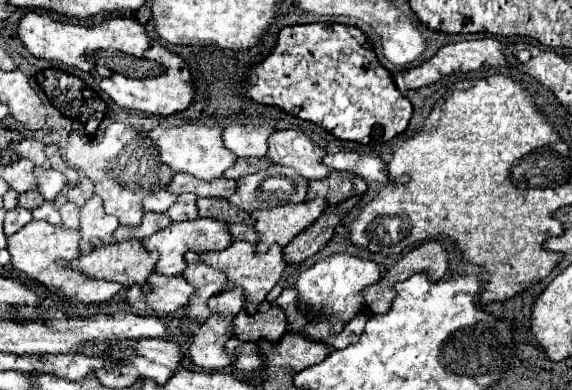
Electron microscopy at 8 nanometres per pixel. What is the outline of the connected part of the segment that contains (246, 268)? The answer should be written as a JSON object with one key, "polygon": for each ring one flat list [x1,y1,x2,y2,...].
{"polygon":[[235,241,231,243,227,249,223,251,217,251,217,253,201,253,201,259,219,269,219,267,225,267,227,269,227,277,231,283,235,285,241,285,245,289,245,295,247,295,247,303,245,303,245,309,249,313,253,313,253,309,265,301,267,293,275,287,275,283,281,279,285,267,287,267,287,261,285,261,285,253,283,253,283,247,281,245,273,245,267,253,257,253,257,245,255,243,249,243,249,241]]}

